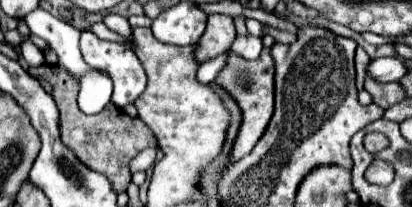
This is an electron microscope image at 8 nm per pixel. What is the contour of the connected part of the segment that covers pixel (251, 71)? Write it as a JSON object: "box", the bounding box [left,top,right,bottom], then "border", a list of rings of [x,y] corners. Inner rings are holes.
{"box":[216,47,274,161],"border":[[[264,47],[264,51],[260,53],[260,57],[256,61],[246,61],[246,59],[230,53],[228,65],[224,71],[219,73],[216,83],[222,85],[224,89],[228,89],[228,93],[238,101],[242,115],[244,115],[238,139],[232,149],[232,161],[238,161],[254,149],[254,145],[264,135],[264,131],[272,119],[272,113],[274,113],[274,59],[270,55],[270,49]],[[243,74],[248,76],[246,87],[239,84],[239,78],[243,78]]]}

